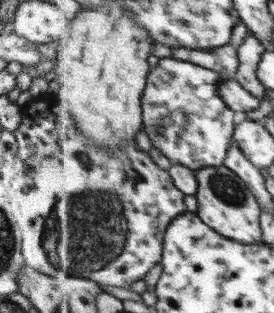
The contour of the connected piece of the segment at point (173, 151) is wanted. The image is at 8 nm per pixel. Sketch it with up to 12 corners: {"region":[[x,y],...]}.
{"region":[[160,58],[145,131],[172,165],[226,162],[239,114],[225,73]]}

